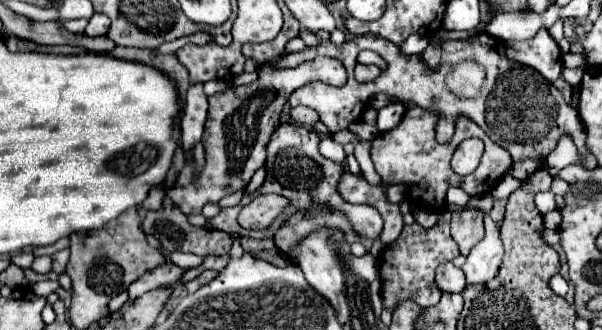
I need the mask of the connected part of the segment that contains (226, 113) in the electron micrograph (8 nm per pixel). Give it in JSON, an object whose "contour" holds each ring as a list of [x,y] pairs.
{"contour":[[[266,63],[260,67],[260,77],[256,83],[234,87],[208,97],[210,109],[202,135],[206,165],[200,177],[194,181],[194,163],[186,163],[178,183],[168,191],[168,197],[186,215],[200,215],[206,203],[218,203],[222,197],[242,191],[252,175],[264,165],[266,143],[278,127],[282,107],[294,89],[298,89],[298,73],[292,73],[292,69],[274,69],[270,63]]]}

